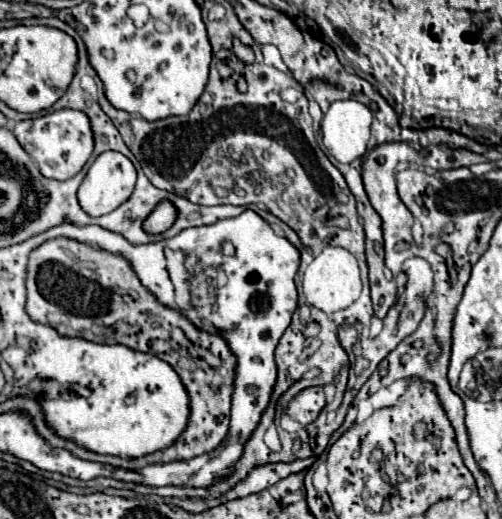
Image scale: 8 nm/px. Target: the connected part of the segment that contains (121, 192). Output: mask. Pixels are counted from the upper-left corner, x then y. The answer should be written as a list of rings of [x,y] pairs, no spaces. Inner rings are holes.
[[[104,151],[96,157],[96,161],[90,165],[84,181],[80,183],[78,203],[90,217],[100,217],[100,215],[114,211],[122,203],[126,203],[134,191],[134,185],[136,185],[136,169],[134,169],[132,161],[118,151]]]

